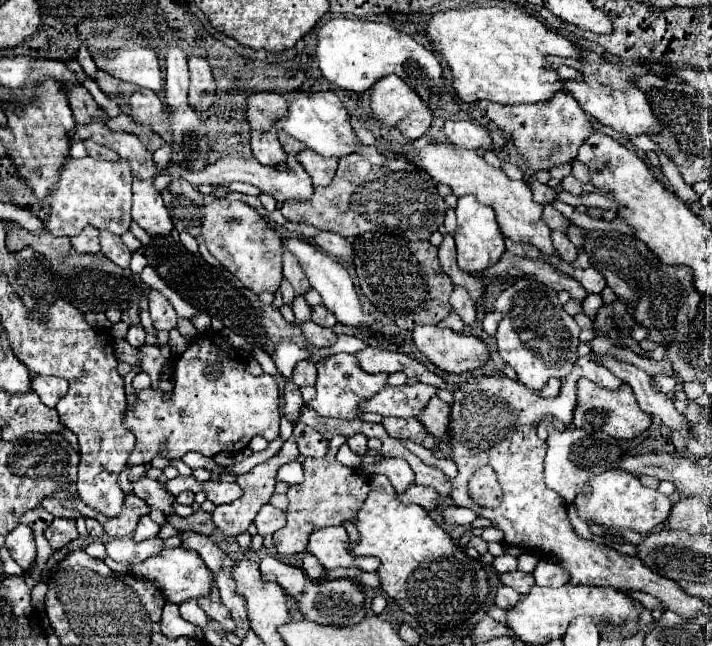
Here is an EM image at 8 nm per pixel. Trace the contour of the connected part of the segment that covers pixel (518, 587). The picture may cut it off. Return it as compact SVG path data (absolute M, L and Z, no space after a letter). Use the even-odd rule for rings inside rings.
M516 570L516 572L508 572L508 574L500 574L500 582L514 588L518 594L528 594L530 588L534 586L534 576Z

